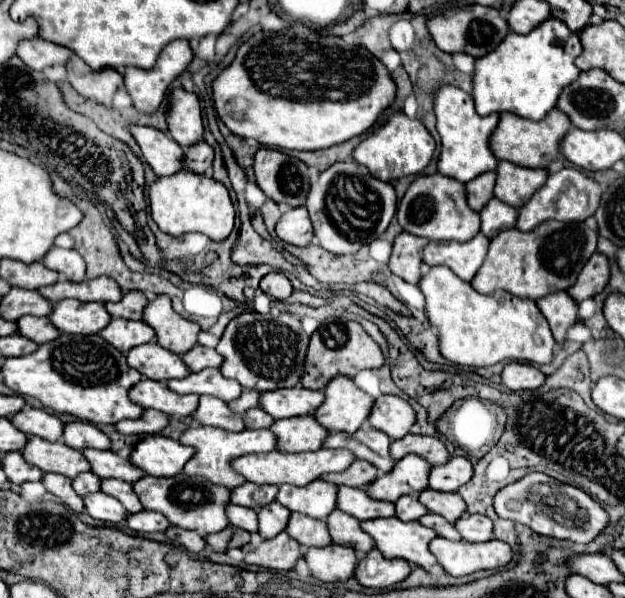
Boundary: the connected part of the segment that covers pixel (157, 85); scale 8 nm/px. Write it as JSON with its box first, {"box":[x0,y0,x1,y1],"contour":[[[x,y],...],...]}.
{"box":[126,40,194,114],"contour":[[[174,40],[168,46],[164,46],[152,70],[140,70],[134,66],[126,68],[126,90],[132,98],[134,108],[142,114],[156,112],[166,96],[166,90],[190,66],[192,58],[194,56],[188,40]]]}

